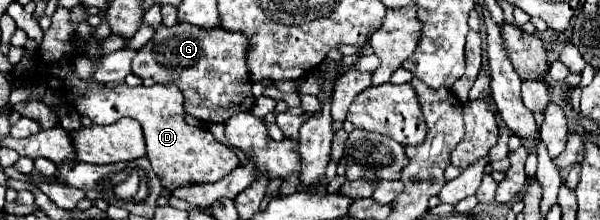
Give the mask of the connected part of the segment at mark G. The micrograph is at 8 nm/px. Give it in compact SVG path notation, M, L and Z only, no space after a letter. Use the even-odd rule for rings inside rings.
M179 22L175 26L163 26L153 36L153 50L141 48L133 60L133 74L139 78L153 78L155 82L169 82L177 84L179 90L185 96L187 102L187 114L203 120L203 122L225 122L237 112L249 112L255 104L255 98L251 94L251 78L247 70L247 48L249 40L241 32L227 32L223 28L197 28L193 24ZM161 56L167 58L167 64L161 62Z

